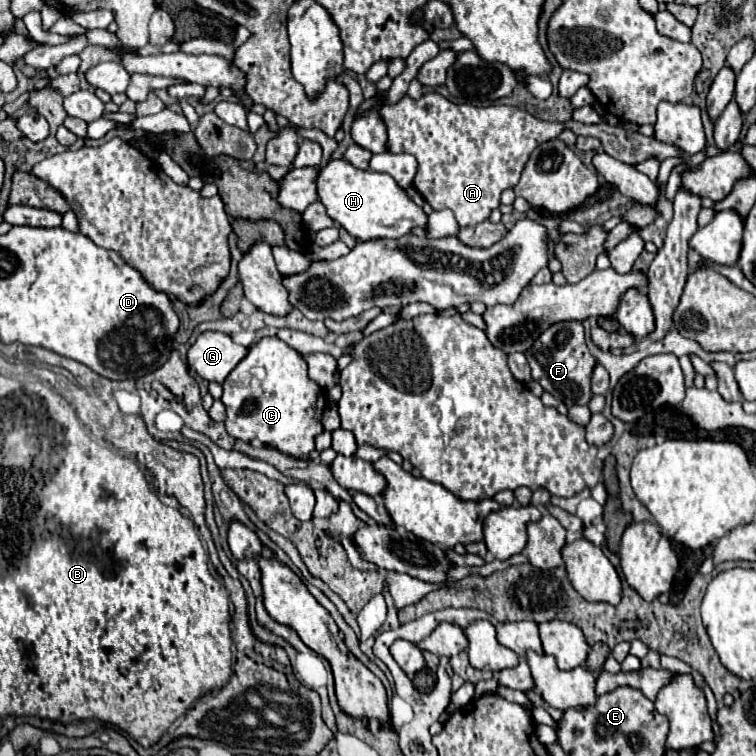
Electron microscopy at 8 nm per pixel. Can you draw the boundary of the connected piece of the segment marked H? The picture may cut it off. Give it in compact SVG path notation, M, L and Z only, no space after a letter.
M331 158L317 174L317 198L327 208L327 216L339 222L357 240L369 238L399 238L409 234L413 226L425 226L425 212L415 206L403 188L389 174L359 170L345 158Z

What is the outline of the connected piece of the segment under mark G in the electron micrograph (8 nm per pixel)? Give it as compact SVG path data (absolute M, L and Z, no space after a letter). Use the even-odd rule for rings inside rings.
M203 332L189 348L187 364L207 382L221 384L245 354L247 348L235 344L227 334Z

